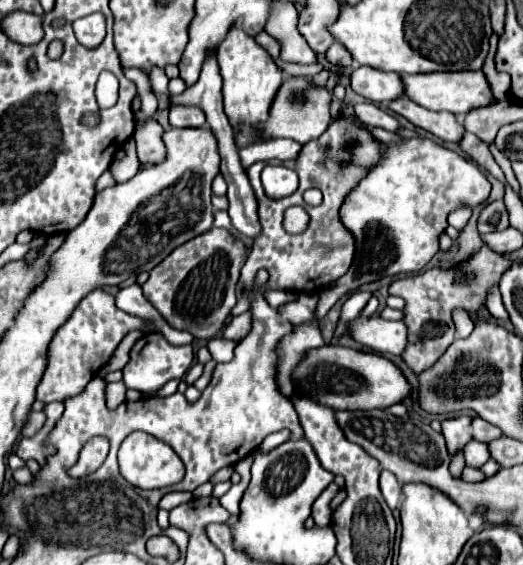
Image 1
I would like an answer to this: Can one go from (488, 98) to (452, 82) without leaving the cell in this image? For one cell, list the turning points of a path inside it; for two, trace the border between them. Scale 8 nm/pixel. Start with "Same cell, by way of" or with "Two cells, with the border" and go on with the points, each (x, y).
Same cell, by way of (452, 85)

